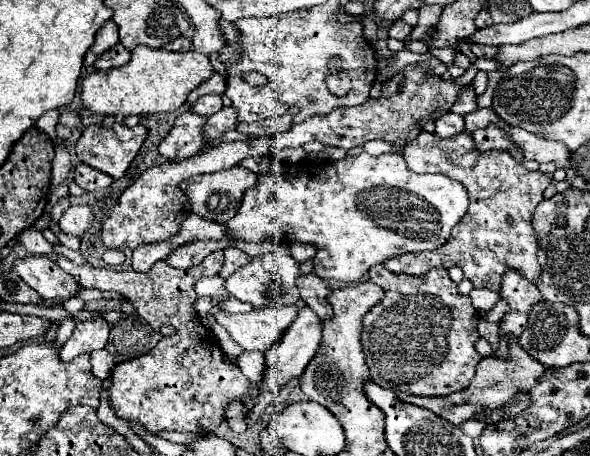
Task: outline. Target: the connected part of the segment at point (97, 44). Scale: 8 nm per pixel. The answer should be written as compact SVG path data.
M110 19L110 21L106 21L106 23L100 27L100 31L96 33L96 41L94 41L94 45L88 49L84 63L86 63L86 65L92 65L104 51L108 51L110 47L114 47L118 41L120 41L120 37L118 37L118 27L116 27L116 23Z

